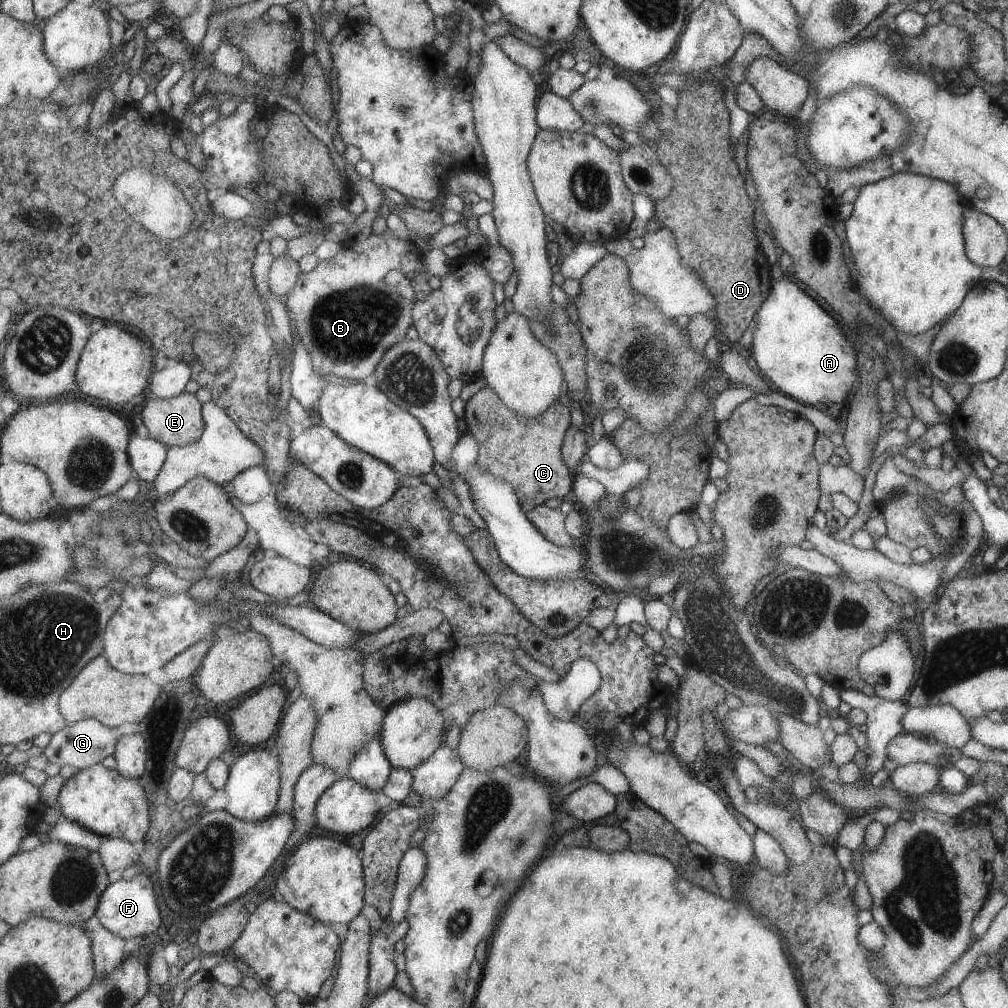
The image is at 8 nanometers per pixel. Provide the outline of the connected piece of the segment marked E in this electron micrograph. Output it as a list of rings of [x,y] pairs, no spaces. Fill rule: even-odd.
[[[182,392],[170,399],[150,399],[144,406],[142,422],[149,430],[149,436],[169,447],[184,447],[196,443],[205,429],[204,404],[196,393]]]

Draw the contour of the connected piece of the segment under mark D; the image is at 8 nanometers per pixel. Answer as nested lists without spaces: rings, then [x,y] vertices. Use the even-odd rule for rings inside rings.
[[[713,80],[691,84],[684,92],[677,92],[678,105],[674,108],[675,117],[666,123],[663,135],[658,141],[649,144],[656,152],[660,163],[672,176],[672,187],[664,199],[653,202],[654,219],[659,226],[668,228],[676,238],[676,247],[682,263],[689,265],[704,282],[708,291],[716,300],[715,323],[716,335],[729,342],[737,342],[753,315],[766,299],[772,278],[770,264],[759,248],[753,221],[751,220],[751,198],[745,194],[746,184],[731,158],[729,144],[729,118],[721,100],[721,82]]]

